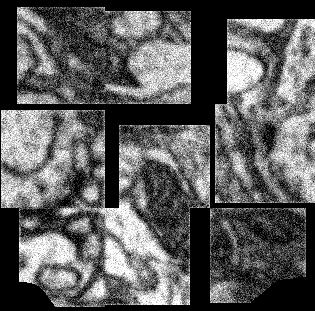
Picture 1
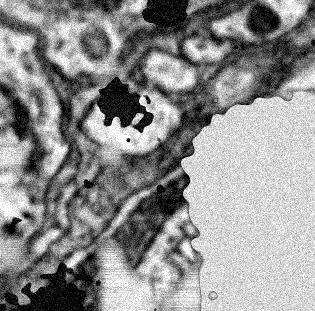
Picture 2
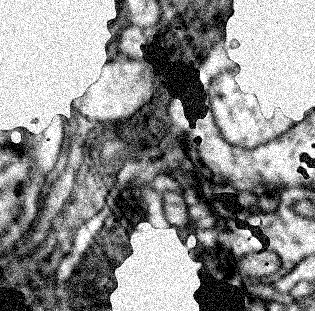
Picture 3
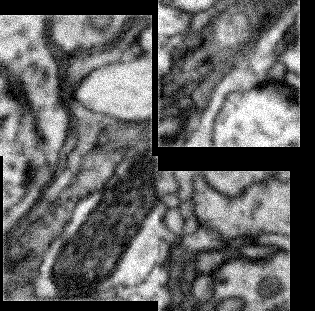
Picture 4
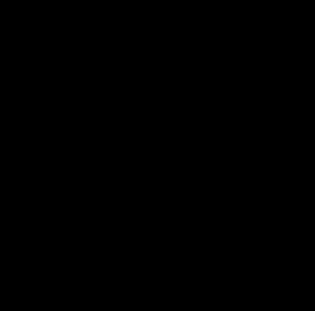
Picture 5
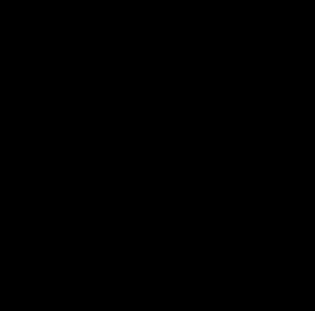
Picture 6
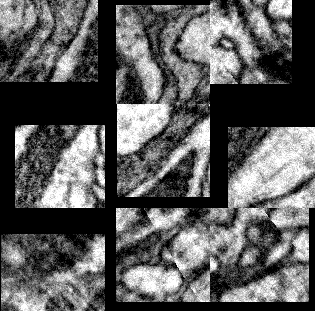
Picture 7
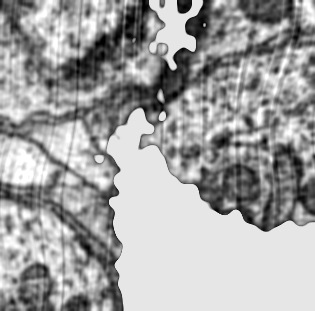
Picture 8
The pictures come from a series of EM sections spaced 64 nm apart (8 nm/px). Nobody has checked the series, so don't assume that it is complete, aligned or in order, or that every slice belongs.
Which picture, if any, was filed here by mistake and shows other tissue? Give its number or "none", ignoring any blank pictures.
8

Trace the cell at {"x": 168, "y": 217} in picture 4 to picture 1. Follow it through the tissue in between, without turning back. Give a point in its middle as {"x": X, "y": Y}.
{"x": 90, "y": 193}

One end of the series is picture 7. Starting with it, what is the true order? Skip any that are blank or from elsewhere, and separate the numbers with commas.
7, 2, 4, 1, 3

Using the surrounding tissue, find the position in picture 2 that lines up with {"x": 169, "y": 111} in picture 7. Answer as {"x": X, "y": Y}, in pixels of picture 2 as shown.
{"x": 185, "y": 117}

